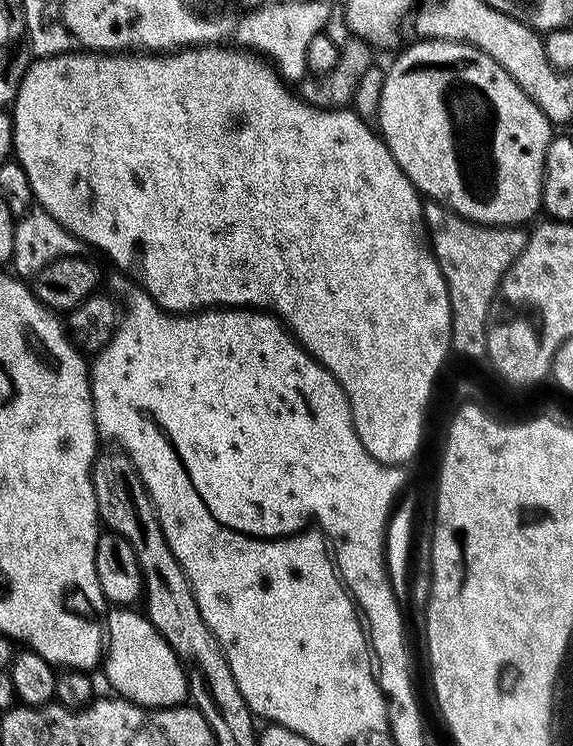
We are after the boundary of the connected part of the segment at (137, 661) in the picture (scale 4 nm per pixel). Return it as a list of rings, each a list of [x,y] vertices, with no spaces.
[[[116,606],[106,616],[106,651],[102,656],[102,669],[108,684],[121,700],[129,700],[140,708],[178,708],[189,699],[188,679],[184,665],[174,654],[172,647],[162,638],[160,631],[153,626],[143,611],[132,606]]]

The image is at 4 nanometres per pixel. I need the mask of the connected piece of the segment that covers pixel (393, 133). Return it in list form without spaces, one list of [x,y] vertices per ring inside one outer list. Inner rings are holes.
[[[420,38],[417,44],[410,45],[392,65],[387,65],[380,99],[379,120],[378,132],[384,145],[390,150],[406,178],[416,187],[417,192],[429,201],[444,204],[458,215],[465,216],[467,220],[473,220],[475,224],[486,224],[494,228],[524,226],[527,220],[537,219],[536,212],[538,216],[542,208],[544,163],[554,135],[554,125],[546,118],[546,114],[542,114],[542,110],[538,110],[538,106],[522,90],[522,86],[518,86],[518,82],[514,82],[514,78],[510,78],[510,74],[506,74],[506,70],[502,70],[502,66],[494,62],[494,58],[490,58],[490,54],[486,54],[475,44],[463,44],[460,40],[443,38]]]

